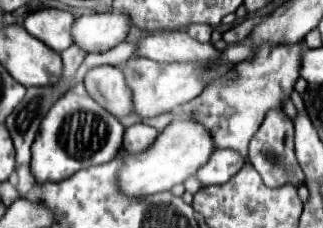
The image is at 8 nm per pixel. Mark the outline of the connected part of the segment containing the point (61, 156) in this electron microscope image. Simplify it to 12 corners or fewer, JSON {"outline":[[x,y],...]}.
{"outline":[[77,84],[31,148],[41,184],[111,162],[121,122]]}

